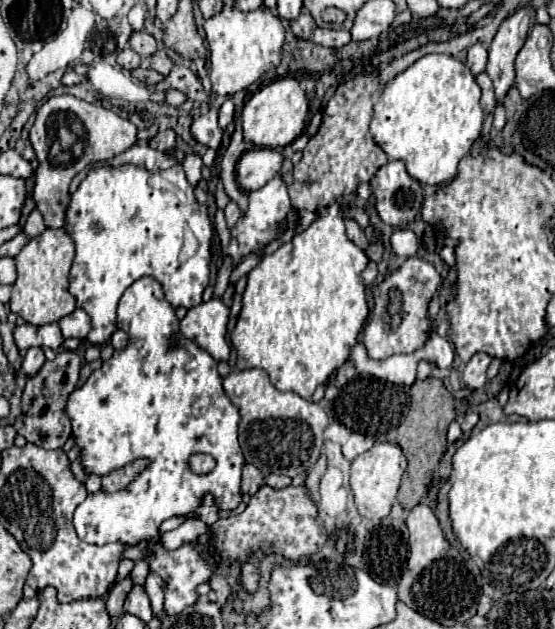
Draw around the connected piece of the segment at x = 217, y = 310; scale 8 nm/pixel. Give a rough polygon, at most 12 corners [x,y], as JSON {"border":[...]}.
{"border":[[212,297],[190,307],[180,333],[226,361],[230,309]]}

